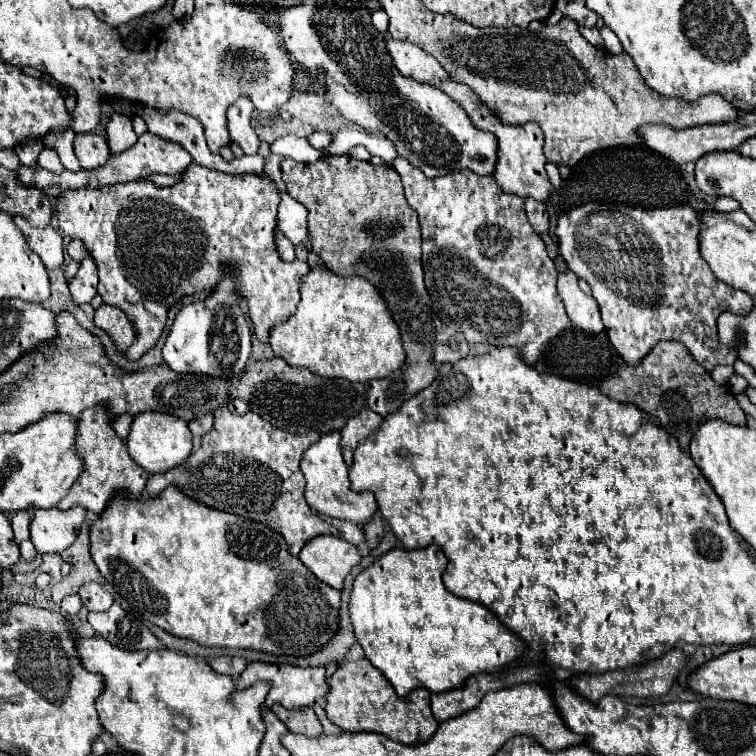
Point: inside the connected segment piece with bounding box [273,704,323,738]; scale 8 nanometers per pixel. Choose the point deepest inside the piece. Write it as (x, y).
(303, 721)

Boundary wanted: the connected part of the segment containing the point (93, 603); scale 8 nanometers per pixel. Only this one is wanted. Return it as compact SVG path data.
M87 582L83 584L83 588L79 588L79 598L83 600L83 606L89 610L89 612L101 612L101 610L107 610L111 604L113 604L113 598L111 594L95 584L95 582Z

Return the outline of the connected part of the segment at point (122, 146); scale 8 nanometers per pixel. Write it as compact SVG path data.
M113 114L111 122L107 124L107 136L109 136L111 156L121 154L123 150L131 148L137 142L137 134L133 132L131 120L121 114Z

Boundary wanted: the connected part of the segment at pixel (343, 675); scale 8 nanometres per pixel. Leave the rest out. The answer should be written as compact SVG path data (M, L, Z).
M361 658L357 662L341 662L335 674L329 680L331 692L327 694L325 712L333 724L347 732L377 732L391 740L413 744L413 742L427 742L439 722L431 714L429 706L429 690L415 688L405 698L397 696L389 680L367 660Z

